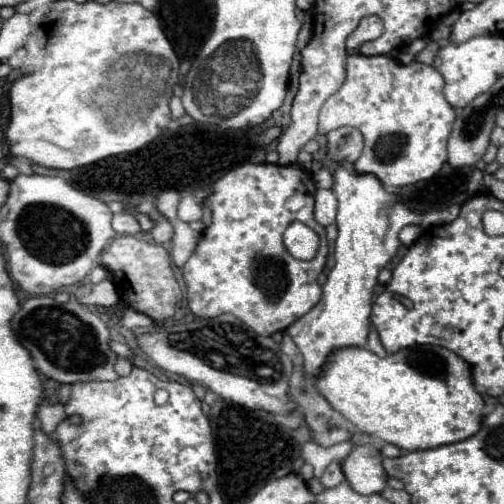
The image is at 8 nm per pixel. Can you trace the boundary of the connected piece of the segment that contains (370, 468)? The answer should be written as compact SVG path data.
M372 445L372 457L356 457L356 451L354 451L352 457L346 457L346 459L344 459L342 469L344 469L346 481L352 485L352 489L358 491L358 493L362 493L362 495L382 493L384 487L386 487L388 473L386 473L384 467L382 467L382 453L380 453L380 449L374 447L374 445Z

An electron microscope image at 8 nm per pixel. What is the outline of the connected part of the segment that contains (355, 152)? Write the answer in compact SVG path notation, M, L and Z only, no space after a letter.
M340 127L330 131L326 137L330 147L328 159L336 163L354 163L364 149L364 137L354 127Z

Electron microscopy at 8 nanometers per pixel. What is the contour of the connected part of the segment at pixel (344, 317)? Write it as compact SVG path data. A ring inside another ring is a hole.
M346 165L336 167L332 189L334 189L336 199L338 199L338 215L336 215L338 239L336 239L336 245L334 245L336 265L328 273L328 279L322 287L322 299L318 301L318 305L288 327L288 333L292 335L292 339L298 345L300 353L304 355L304 371L306 371L308 377L314 377L314 375L320 373L326 357L334 349L338 349L338 347L364 347L366 345L368 331L370 331L372 295L374 295L374 287L378 283L378 273L396 255L396 251L400 247L400 241L398 241L400 229L410 225L410 223L424 223L424 227L452 223L458 217L458 211L460 211L458 205L450 205L442 211L428 211L428 215L420 215L418 211L408 211L408 207L404 203L400 203L400 197L396 193L386 191L376 175L372 175L372 173L354 173Z

